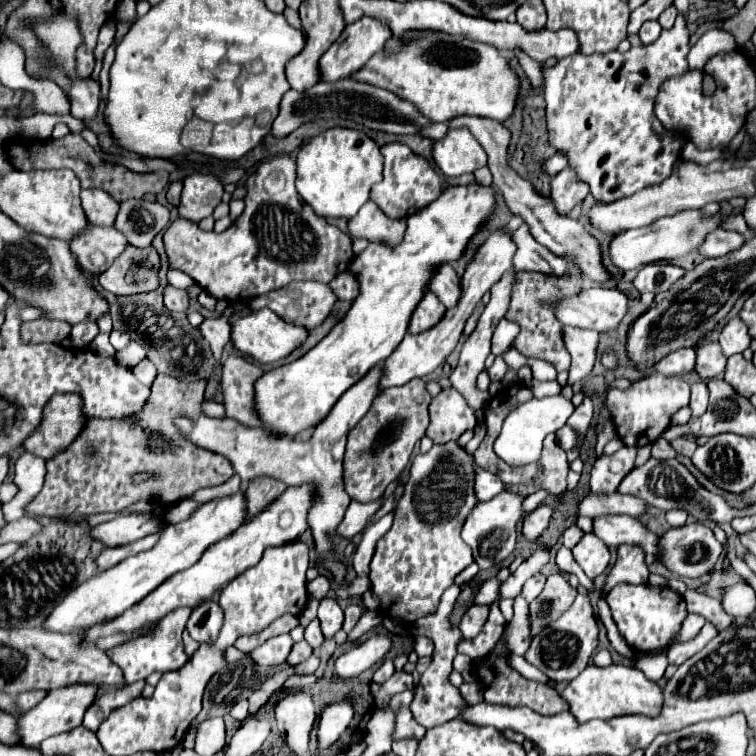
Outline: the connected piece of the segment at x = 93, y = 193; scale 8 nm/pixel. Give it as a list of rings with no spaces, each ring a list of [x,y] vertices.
[[[86,188],[80,192],[80,198],[90,224],[112,226],[118,214],[118,202],[112,196],[106,196],[102,188]]]

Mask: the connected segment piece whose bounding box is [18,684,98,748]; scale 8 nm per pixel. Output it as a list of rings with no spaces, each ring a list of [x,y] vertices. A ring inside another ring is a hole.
[[[76,684],[70,688],[50,690],[48,696],[38,706],[34,706],[22,718],[18,718],[18,736],[22,738],[22,746],[38,748],[42,740],[56,736],[56,734],[62,734],[66,730],[74,730],[76,726],[80,726],[86,708],[96,698],[96,692],[98,692],[96,684]]]

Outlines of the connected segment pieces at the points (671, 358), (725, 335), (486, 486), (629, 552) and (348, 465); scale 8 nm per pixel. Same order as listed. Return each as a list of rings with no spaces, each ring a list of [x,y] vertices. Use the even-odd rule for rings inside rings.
[[[682,348],[676,350],[668,356],[664,356],[654,370],[666,376],[684,376],[684,374],[692,374],[694,372],[694,360],[696,360],[696,352],[694,348]]]
[[[732,318],[720,334],[720,346],[726,356],[744,352],[750,346],[750,342],[752,342],[750,332],[748,332],[746,324],[742,324],[742,320],[738,320],[738,318]]]
[[[476,466],[476,476],[478,476],[476,478],[476,494],[480,500],[492,500],[496,494],[506,490],[502,480],[498,480],[498,476],[494,476],[492,472],[486,472]]]
[[[622,544],[618,548],[618,560],[606,580],[606,586],[602,594],[606,594],[610,588],[614,588],[620,582],[628,584],[646,584],[648,582],[648,568],[642,556],[642,548],[634,548],[632,544]]]
[[[420,378],[410,380],[410,384],[398,388],[386,388],[376,396],[372,408],[348,434],[348,448],[344,458],[344,482],[346,492],[350,494],[352,500],[374,502],[384,494],[388,484],[398,480],[400,472],[410,462],[410,454],[416,442],[422,440],[422,436],[426,434],[430,400],[432,396],[426,392],[424,382]],[[394,422],[400,422],[400,434],[394,440],[382,440],[380,436],[392,434]],[[374,446],[376,450],[372,450]]]

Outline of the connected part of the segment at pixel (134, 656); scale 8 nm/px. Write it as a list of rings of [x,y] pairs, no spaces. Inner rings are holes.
[[[178,608],[178,610],[170,612],[168,616],[164,616],[150,632],[130,638],[128,642],[118,644],[108,650],[108,656],[124,670],[124,678],[128,684],[132,684],[136,680],[144,680],[152,672],[176,670],[188,660],[188,656],[184,654],[184,648],[182,648],[182,632],[184,632],[188,616],[190,616],[188,608]]]

